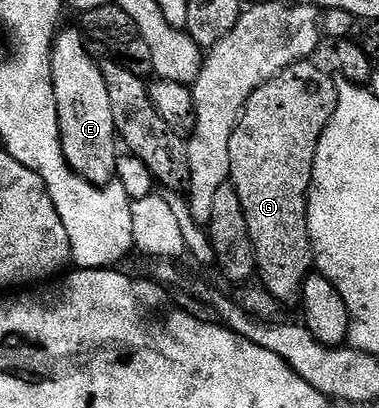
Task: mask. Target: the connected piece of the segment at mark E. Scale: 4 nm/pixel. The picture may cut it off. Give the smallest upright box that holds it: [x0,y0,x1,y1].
[52,26,118,185]

